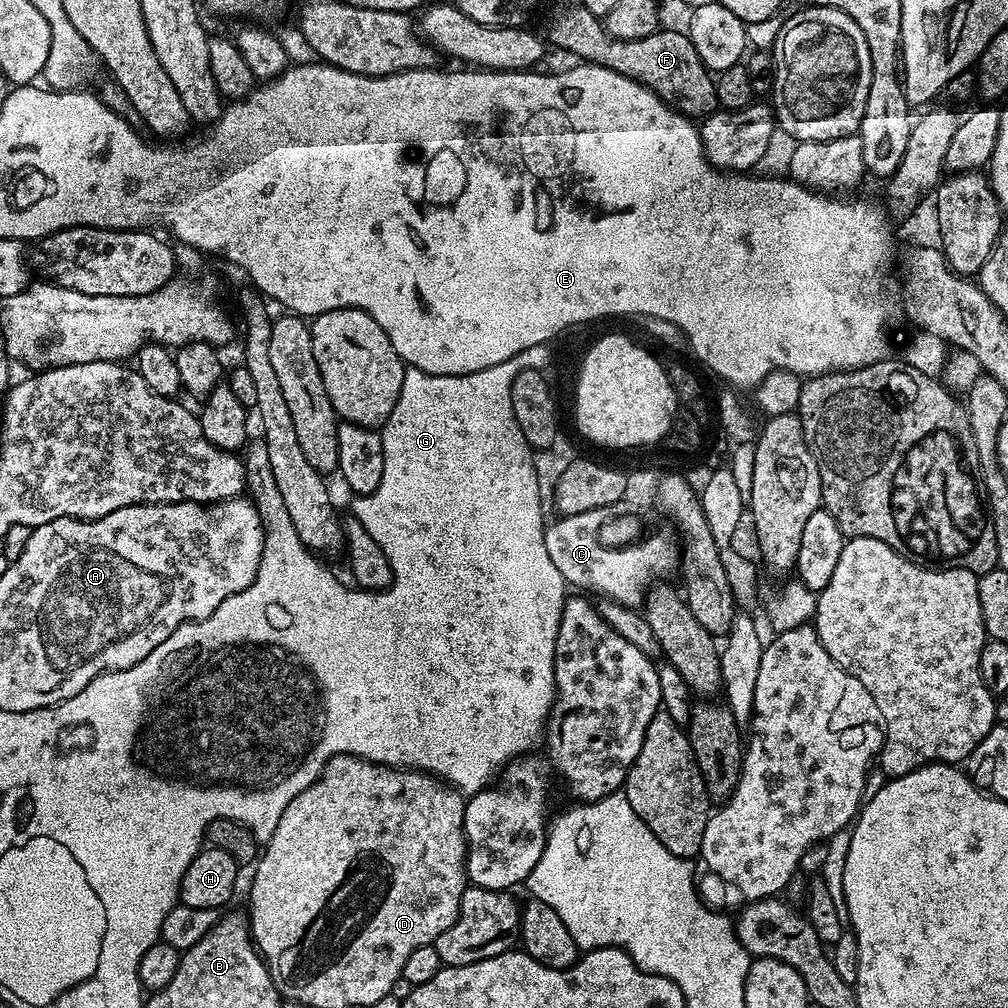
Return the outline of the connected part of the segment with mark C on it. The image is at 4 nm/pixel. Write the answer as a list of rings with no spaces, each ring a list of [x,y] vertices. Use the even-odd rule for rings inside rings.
[[[595,508],[589,512],[579,512],[573,516],[561,515],[544,529],[546,551],[550,553],[550,562],[562,574],[565,585],[583,590],[585,593],[597,592],[597,597],[607,598],[626,607],[639,609],[644,603],[649,588],[657,583],[659,578],[668,578],[668,575],[677,571],[680,563],[681,545],[678,543],[677,533],[671,523],[660,520],[644,520],[632,512],[624,512],[621,516],[608,516],[605,509]]]

